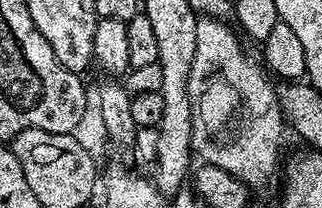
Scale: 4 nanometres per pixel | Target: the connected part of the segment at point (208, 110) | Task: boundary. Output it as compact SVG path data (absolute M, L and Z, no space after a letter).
M206 16L200 17L197 24L197 52L193 72L189 72L189 104L193 104L191 148L206 165L225 168L225 172L241 179L248 191L255 192L270 180L279 162L285 119L268 71L243 51L240 35L227 25L226 21Z

